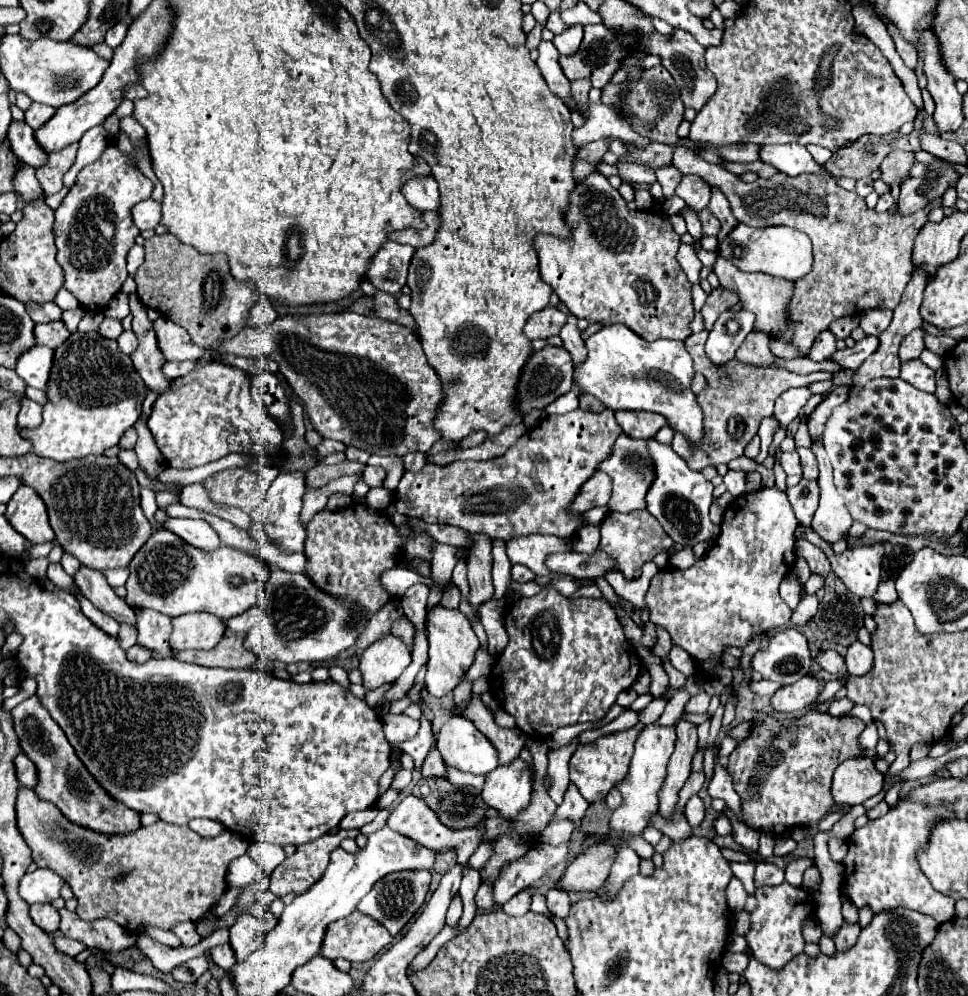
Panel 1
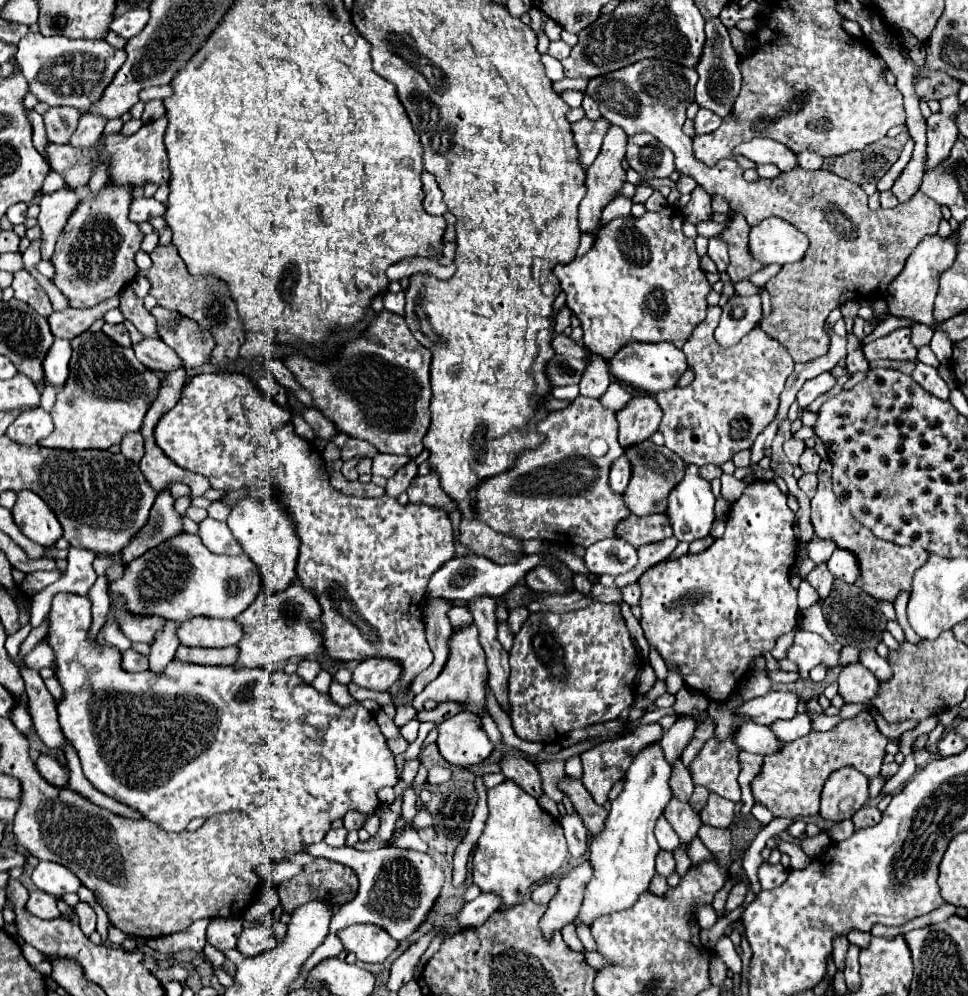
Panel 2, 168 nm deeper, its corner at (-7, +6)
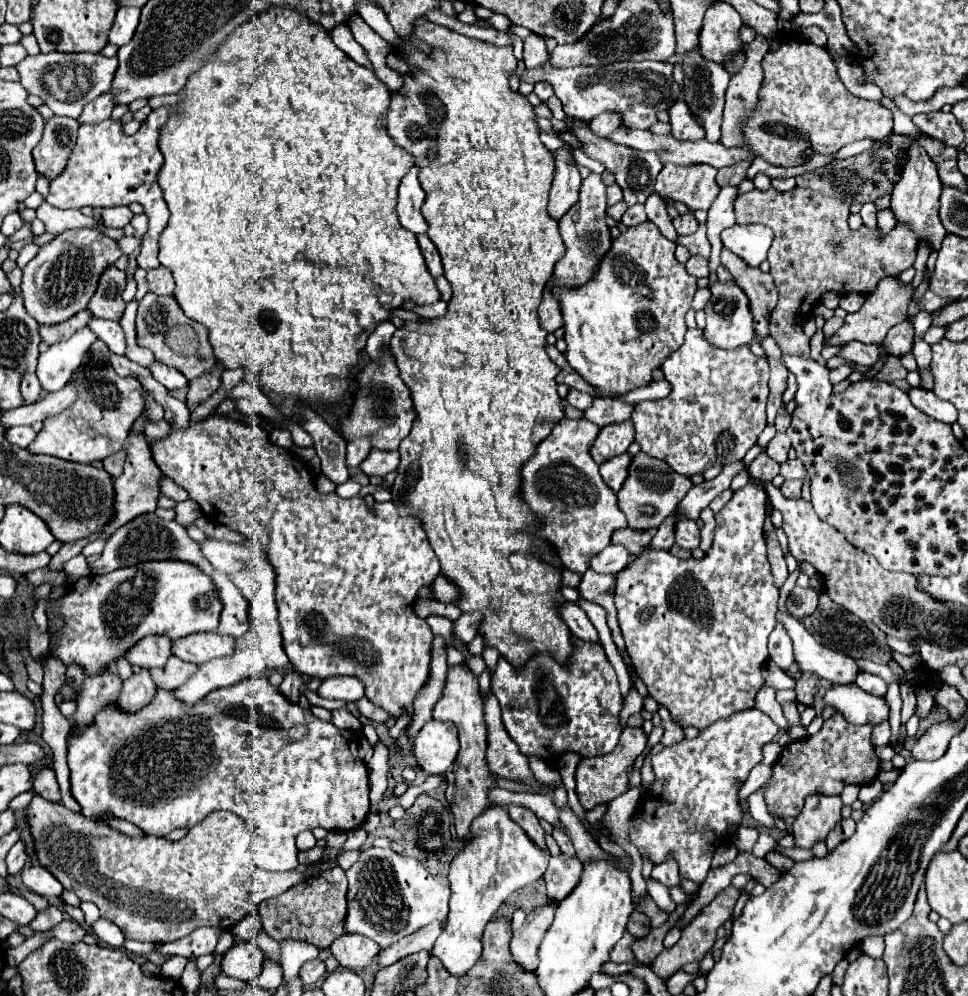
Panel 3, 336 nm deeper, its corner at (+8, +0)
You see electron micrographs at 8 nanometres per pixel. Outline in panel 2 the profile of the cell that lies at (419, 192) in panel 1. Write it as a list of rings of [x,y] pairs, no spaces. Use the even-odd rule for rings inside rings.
[[[423,174],[421,178],[423,182],[423,192],[425,192],[425,200],[423,200],[423,208],[429,212],[429,214],[437,214],[437,216],[443,216],[447,212],[447,206],[443,202],[443,194],[435,182],[435,178],[431,174]]]

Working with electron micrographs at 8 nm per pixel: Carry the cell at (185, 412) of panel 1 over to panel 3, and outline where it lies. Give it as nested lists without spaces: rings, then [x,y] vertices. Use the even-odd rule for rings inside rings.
[[[216,410],[206,416],[204,420],[196,422],[196,424],[188,424],[188,428],[180,430],[180,428],[170,428],[170,432],[152,442],[150,444],[150,450],[152,450],[152,458],[154,462],[158,464],[158,468],[162,470],[162,474],[170,480],[174,480],[178,486],[182,486],[188,496],[192,500],[196,500],[202,508],[202,514],[216,522],[216,524],[224,524],[228,526],[230,530],[236,530],[244,536],[248,536],[250,540],[258,542],[262,546],[262,550],[268,554],[268,560],[270,564],[274,566],[276,570],[276,604],[278,604],[278,622],[280,622],[280,628],[282,628],[282,638],[284,638],[284,650],[290,658],[290,662],[294,664],[294,668],[306,676],[312,676],[312,678],[330,678],[330,676],[356,676],[364,682],[366,686],[366,698],[370,702],[374,702],[376,706],[384,708],[390,716],[398,718],[404,708],[412,714],[412,700],[414,700],[414,694],[422,688],[422,684],[426,682],[428,678],[428,666],[430,666],[430,646],[432,646],[432,632],[430,632],[430,626],[426,624],[426,620],[420,620],[416,614],[414,614],[414,608],[410,608],[420,592],[420,588],[428,586],[432,582],[432,578],[436,578],[436,574],[440,574],[440,562],[428,542],[428,536],[426,536],[426,530],[424,530],[424,524],[420,518],[416,516],[400,516],[398,512],[398,506],[394,502],[376,502],[374,508],[368,508],[364,498],[360,496],[354,496],[354,498],[340,498],[336,492],[332,494],[320,494],[316,490],[316,484],[314,484],[314,476],[312,472],[308,470],[306,462],[300,460],[300,458],[294,458],[294,454],[290,450],[284,450],[280,446],[274,446],[270,442],[270,436],[264,428],[252,424],[252,422],[242,422],[242,420],[234,420],[234,418],[226,418],[222,414],[218,414]]]

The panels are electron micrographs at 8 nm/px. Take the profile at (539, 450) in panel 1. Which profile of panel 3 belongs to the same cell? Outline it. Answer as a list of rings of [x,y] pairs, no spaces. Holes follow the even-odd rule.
[[[584,416],[578,420],[562,418],[554,424],[550,436],[538,444],[534,456],[520,472],[520,498],[538,518],[534,534],[552,544],[562,564],[580,576],[588,570],[588,558],[610,544],[614,530],[626,526],[626,518],[616,504],[616,494],[608,490],[598,474],[598,464],[590,456],[590,446],[598,432],[600,426]]]

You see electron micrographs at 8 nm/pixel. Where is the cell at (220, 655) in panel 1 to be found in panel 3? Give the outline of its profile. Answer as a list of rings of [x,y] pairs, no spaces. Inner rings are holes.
[[[170,656],[170,660],[166,662],[166,666],[162,668],[152,668],[152,680],[158,688],[166,688],[166,690],[174,690],[178,686],[182,686],[192,674],[196,674],[198,666],[192,662],[184,662],[176,656]]]

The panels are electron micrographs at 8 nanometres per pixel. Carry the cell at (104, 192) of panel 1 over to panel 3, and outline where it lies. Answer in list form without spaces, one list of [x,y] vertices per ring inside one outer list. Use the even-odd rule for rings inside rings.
[[[74,228],[58,234],[52,242],[40,246],[38,254],[24,266],[22,294],[26,312],[38,324],[58,324],[86,310],[96,292],[100,274],[122,256],[116,240],[108,238],[98,228]]]

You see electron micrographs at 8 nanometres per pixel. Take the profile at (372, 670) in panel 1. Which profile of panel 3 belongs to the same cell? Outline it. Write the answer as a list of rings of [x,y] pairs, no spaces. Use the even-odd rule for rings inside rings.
[[[332,676],[322,682],[318,694],[322,698],[356,702],[356,700],[364,698],[364,684],[356,676]]]

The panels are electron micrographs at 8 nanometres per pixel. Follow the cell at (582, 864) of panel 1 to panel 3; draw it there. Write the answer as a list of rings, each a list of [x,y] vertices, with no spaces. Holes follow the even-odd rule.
[[[550,902],[546,906],[538,906],[534,908],[528,916],[526,922],[514,932],[512,942],[510,942],[510,952],[512,958],[524,966],[524,970],[534,972],[538,966],[538,950],[540,950],[540,942],[544,938],[544,934],[548,932],[548,928],[554,922],[554,914],[556,914],[556,906],[558,902]]]

